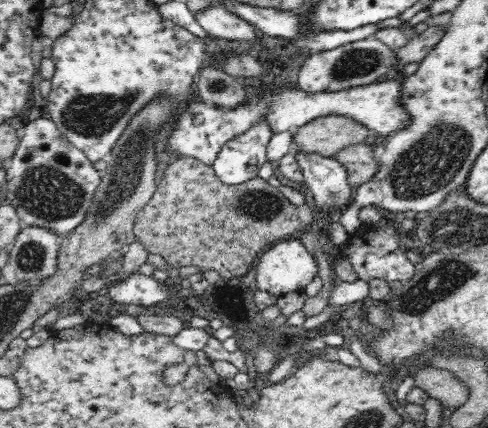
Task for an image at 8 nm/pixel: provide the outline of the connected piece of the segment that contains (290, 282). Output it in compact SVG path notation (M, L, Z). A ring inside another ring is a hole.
M297 236L284 238L271 244L256 258L254 268L256 269L256 290L266 290L277 297L287 292L303 291L308 283L318 276L316 260Z

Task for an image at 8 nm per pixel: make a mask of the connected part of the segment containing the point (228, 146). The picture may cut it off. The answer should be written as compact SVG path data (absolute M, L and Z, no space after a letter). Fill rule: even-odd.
M258 119L248 130L225 142L213 164L217 177L230 185L258 177L258 170L267 161L267 146L273 135L270 123Z

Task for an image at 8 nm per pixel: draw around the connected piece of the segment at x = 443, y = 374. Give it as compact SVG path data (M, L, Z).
M432 366L414 372L415 386L422 388L430 397L440 400L448 408L462 406L470 394L468 384L453 372Z

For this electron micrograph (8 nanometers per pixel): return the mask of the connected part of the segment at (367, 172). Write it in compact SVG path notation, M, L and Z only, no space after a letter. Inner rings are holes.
M373 140L347 146L333 154L333 157L345 168L350 186L359 187L376 174L377 164L373 155Z

